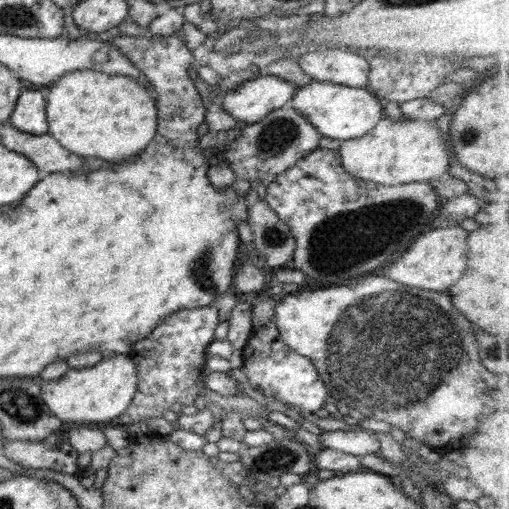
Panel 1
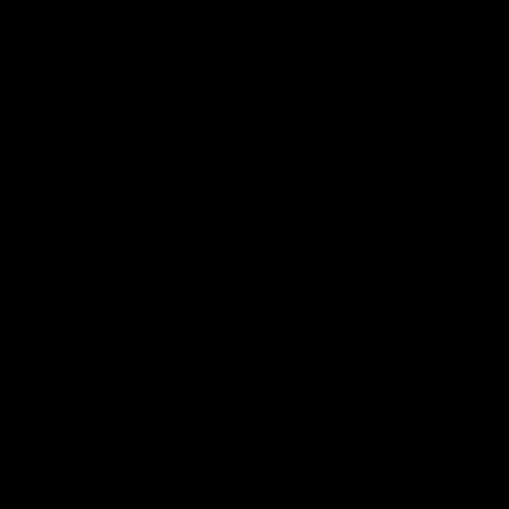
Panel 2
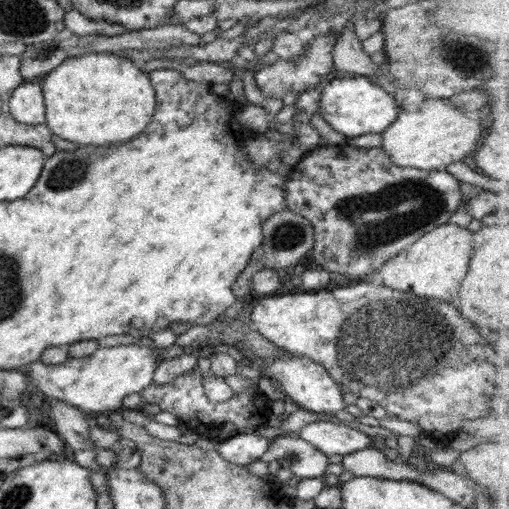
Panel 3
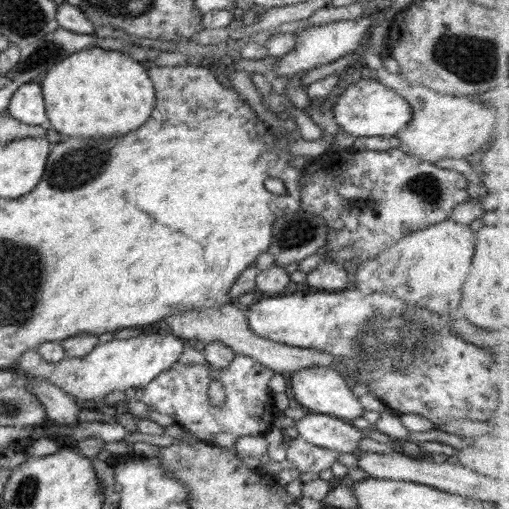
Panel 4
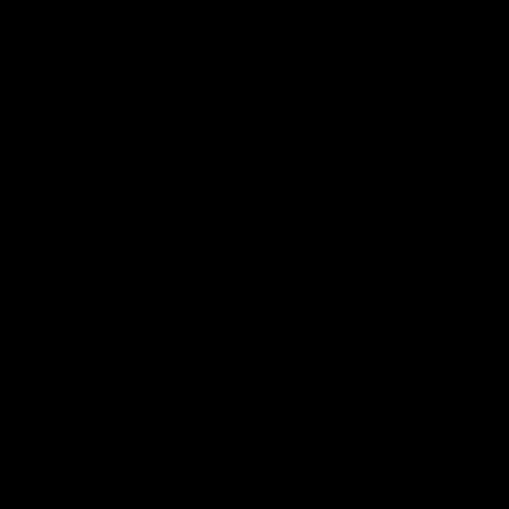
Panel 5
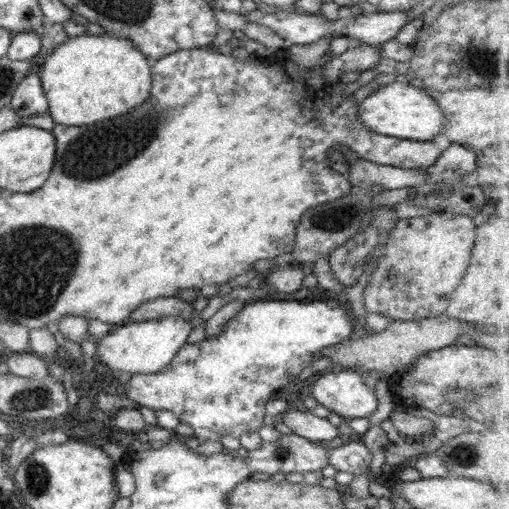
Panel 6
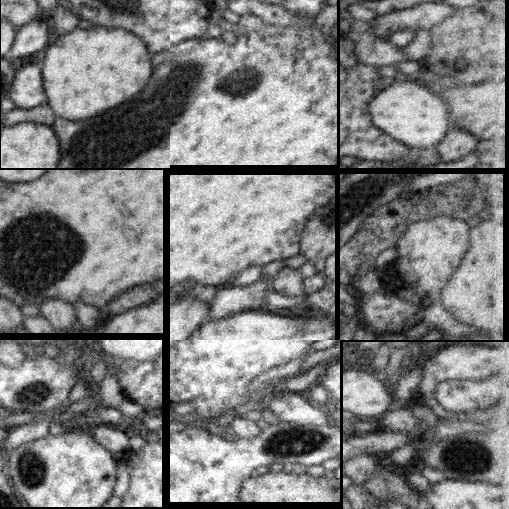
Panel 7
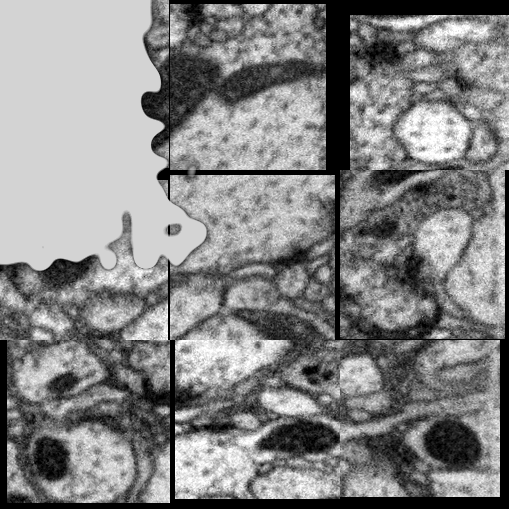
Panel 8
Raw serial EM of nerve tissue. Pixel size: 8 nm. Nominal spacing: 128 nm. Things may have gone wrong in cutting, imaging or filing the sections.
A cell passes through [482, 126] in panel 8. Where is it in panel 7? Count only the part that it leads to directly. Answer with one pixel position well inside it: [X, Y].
[458, 145]

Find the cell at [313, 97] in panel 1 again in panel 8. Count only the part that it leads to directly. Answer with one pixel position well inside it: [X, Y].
[432, 131]

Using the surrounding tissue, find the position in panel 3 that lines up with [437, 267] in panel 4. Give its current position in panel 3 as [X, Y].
[437, 267]

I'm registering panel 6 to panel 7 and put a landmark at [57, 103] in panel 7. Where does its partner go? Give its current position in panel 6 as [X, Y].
[57, 105]

